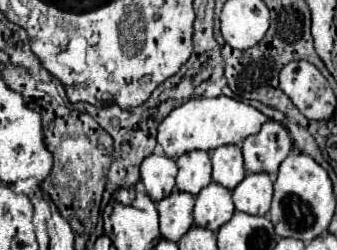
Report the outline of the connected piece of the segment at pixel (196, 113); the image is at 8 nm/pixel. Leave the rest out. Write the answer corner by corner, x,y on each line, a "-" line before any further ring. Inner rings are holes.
219,96
219,98
191,98
177,106
157,130
157,144
163,148
165,156
177,158
191,150
215,150
227,144
241,144
247,136
259,132
259,128
267,122
259,110
239,100

